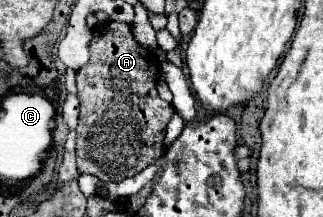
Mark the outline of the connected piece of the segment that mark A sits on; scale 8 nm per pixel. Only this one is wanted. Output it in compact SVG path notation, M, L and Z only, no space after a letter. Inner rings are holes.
M107 21L93 27L89 53L89 63L77 71L77 97L81 103L77 167L79 173L95 175L103 183L119 183L163 157L165 127L175 111L157 95L157 57L133 39L127 23Z

